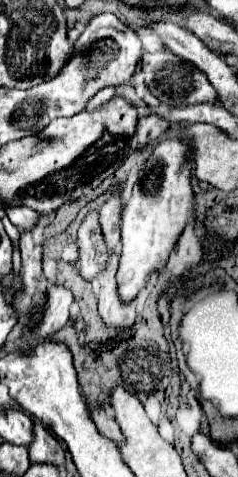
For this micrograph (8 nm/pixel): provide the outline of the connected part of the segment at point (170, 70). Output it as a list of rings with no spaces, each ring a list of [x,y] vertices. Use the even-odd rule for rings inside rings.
[[[159,51],[159,53],[151,53],[151,55],[143,55],[141,71],[145,73],[145,85],[149,87],[149,91],[165,105],[187,107],[187,105],[217,99],[217,93],[211,87],[211,83],[207,83],[207,77],[197,67],[193,67],[191,63],[185,63],[183,59],[179,59],[171,51]]]

